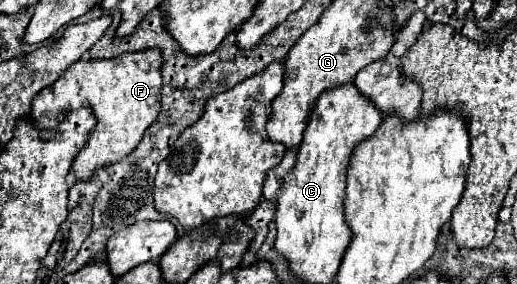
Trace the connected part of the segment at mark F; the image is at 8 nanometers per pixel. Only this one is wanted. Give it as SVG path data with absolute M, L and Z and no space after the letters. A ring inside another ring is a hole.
M157 48L121 54L111 60L79 60L77 64L69 66L69 70L65 70L53 86L41 90L35 96L31 120L41 130L57 128L63 116L67 116L71 110L83 106L93 110L97 126L73 164L77 180L87 182L93 178L97 168L105 168L127 158L141 142L143 132L157 120L161 108L161 60L163 58Z

